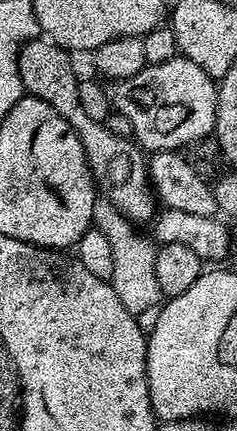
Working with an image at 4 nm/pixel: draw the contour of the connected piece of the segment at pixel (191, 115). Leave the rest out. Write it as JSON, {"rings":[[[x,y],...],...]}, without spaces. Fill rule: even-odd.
{"rings":[[[174,58],[160,64],[148,64],[129,81],[120,83],[113,92],[114,111],[125,114],[129,118],[131,136],[140,148],[148,153],[173,152],[186,149],[186,144],[195,144],[198,140],[209,137],[215,131],[217,118],[217,102],[219,93],[216,81],[201,66],[197,66],[186,58]]]}

